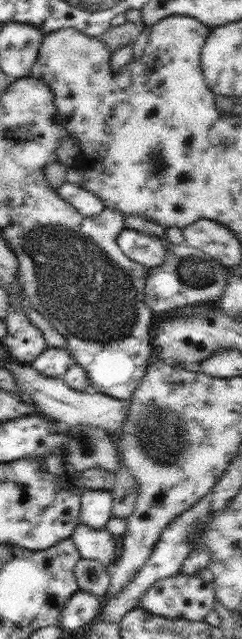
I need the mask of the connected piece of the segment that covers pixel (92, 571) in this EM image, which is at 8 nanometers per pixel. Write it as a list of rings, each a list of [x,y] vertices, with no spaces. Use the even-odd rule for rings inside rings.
[[[81,557],[75,565],[73,574],[80,590],[100,597],[106,595],[110,578],[106,566],[101,561]]]

